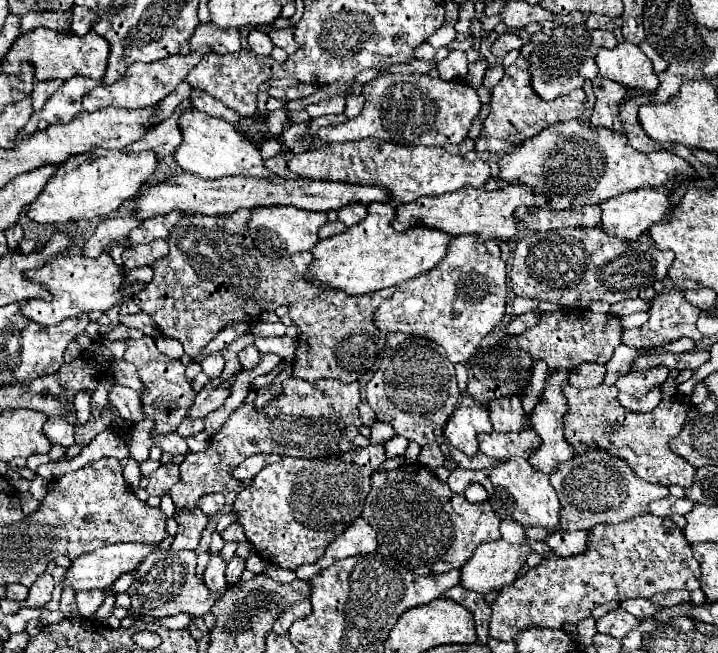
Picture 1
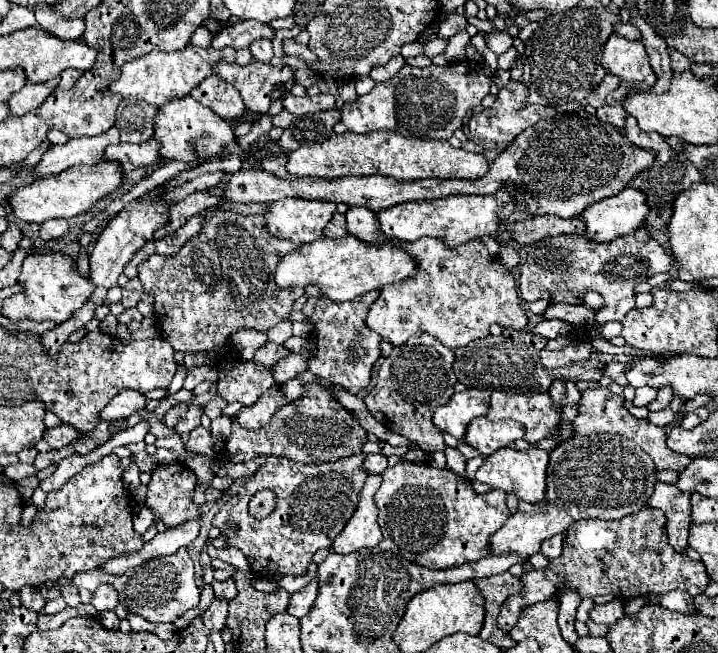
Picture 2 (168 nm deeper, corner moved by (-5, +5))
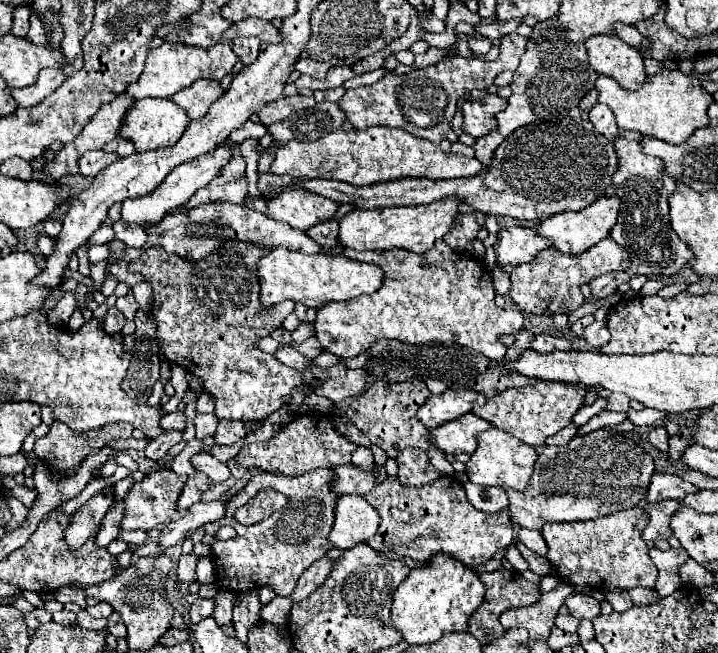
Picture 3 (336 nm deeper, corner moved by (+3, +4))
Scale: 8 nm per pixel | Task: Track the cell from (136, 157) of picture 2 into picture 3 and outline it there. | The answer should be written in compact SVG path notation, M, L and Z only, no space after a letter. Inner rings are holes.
M105 151L85 153L85 157L81 157L81 161L79 161L79 175L95 177L99 171L103 171L107 165L111 165L117 159L119 159L117 155L109 155Z

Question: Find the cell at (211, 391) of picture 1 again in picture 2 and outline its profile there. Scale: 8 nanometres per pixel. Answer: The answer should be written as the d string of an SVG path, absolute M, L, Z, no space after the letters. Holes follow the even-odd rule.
M191 404L189 410L187 410L187 414L181 416L179 422L177 422L177 426L175 426L177 434L189 434L193 428L197 428L197 426L201 424L201 422L199 422L199 420L201 420L201 414L203 414L203 406Z

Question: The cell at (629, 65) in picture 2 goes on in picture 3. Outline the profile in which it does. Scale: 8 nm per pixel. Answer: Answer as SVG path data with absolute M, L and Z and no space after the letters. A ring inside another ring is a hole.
M593 35L585 41L591 67L599 75L615 79L621 87L637 91L647 73L639 49L623 43L615 35Z

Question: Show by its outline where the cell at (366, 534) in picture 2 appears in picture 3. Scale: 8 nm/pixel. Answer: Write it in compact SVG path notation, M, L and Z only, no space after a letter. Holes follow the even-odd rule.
M341 495L335 503L335 523L329 541L337 549L351 549L377 533L379 513L361 495Z

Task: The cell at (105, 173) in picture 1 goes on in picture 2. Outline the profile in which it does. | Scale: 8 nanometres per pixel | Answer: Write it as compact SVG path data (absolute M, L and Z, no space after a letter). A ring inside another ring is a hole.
M103 160L97 166L89 166L89 168L73 166L73 168L67 168L65 172L61 172L61 174L47 176L45 180L23 186L9 198L9 204L15 212L15 216L23 222L43 224L45 220L51 220L51 218L69 220L73 216L89 212L95 202L99 202L101 198L117 192L121 186L123 186L121 164L117 164L113 160Z

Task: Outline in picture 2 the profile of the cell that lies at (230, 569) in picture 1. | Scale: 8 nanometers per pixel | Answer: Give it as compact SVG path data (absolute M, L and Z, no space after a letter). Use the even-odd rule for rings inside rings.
M233 576L227 578L227 580L223 580L223 582L215 580L215 582L213 582L213 590L215 590L215 596L221 596L221 598L225 598L225 600L235 598L235 594L237 594L237 586L235 586Z

